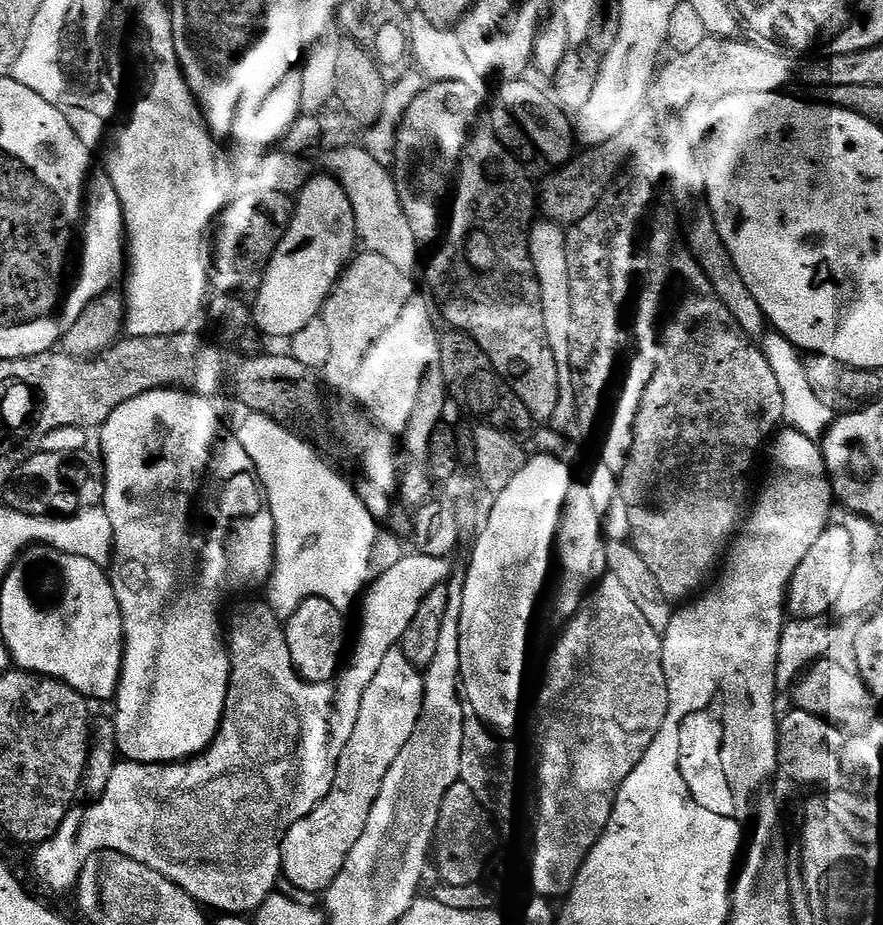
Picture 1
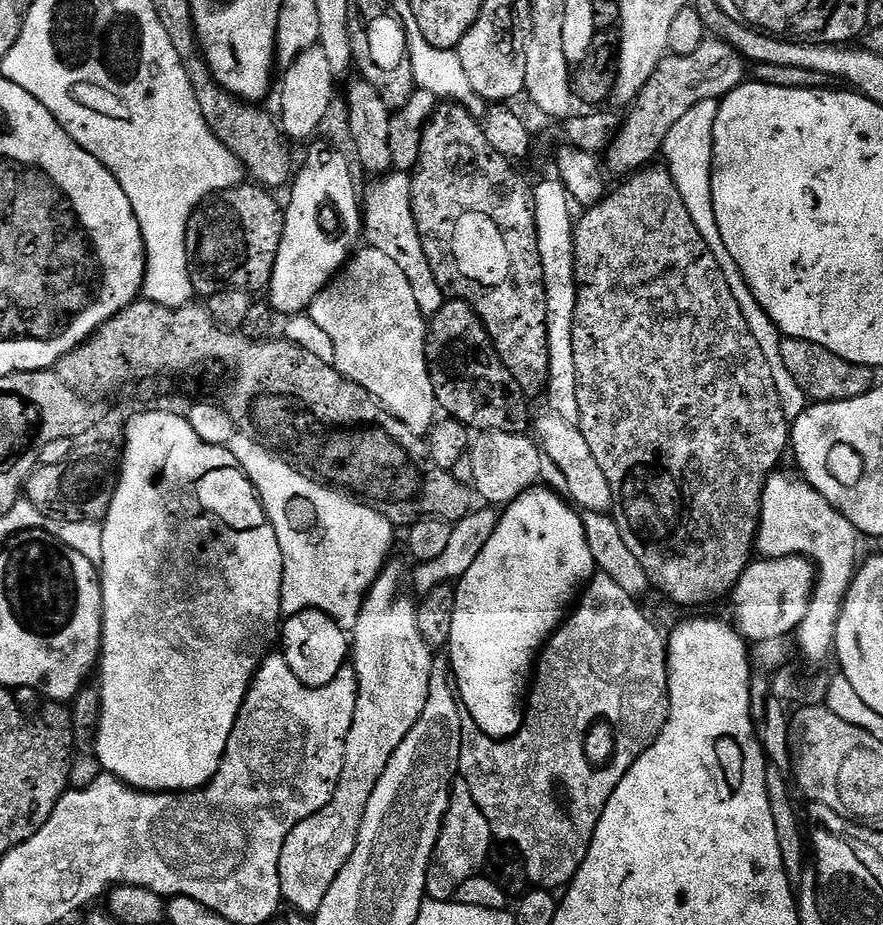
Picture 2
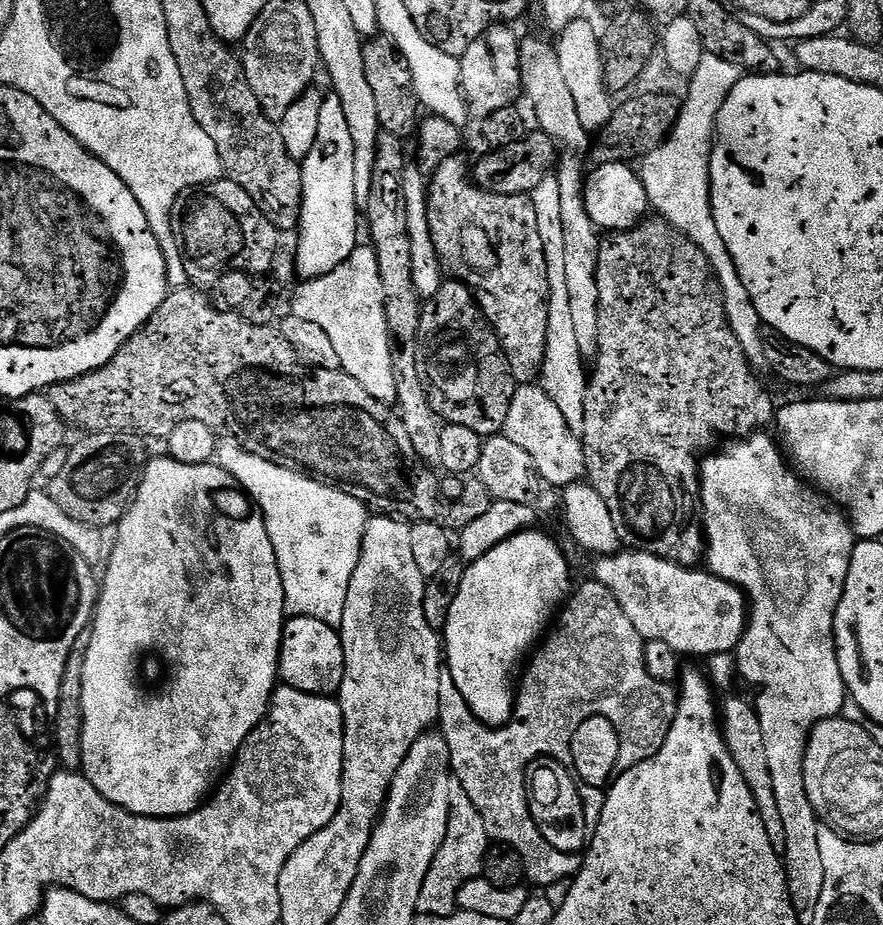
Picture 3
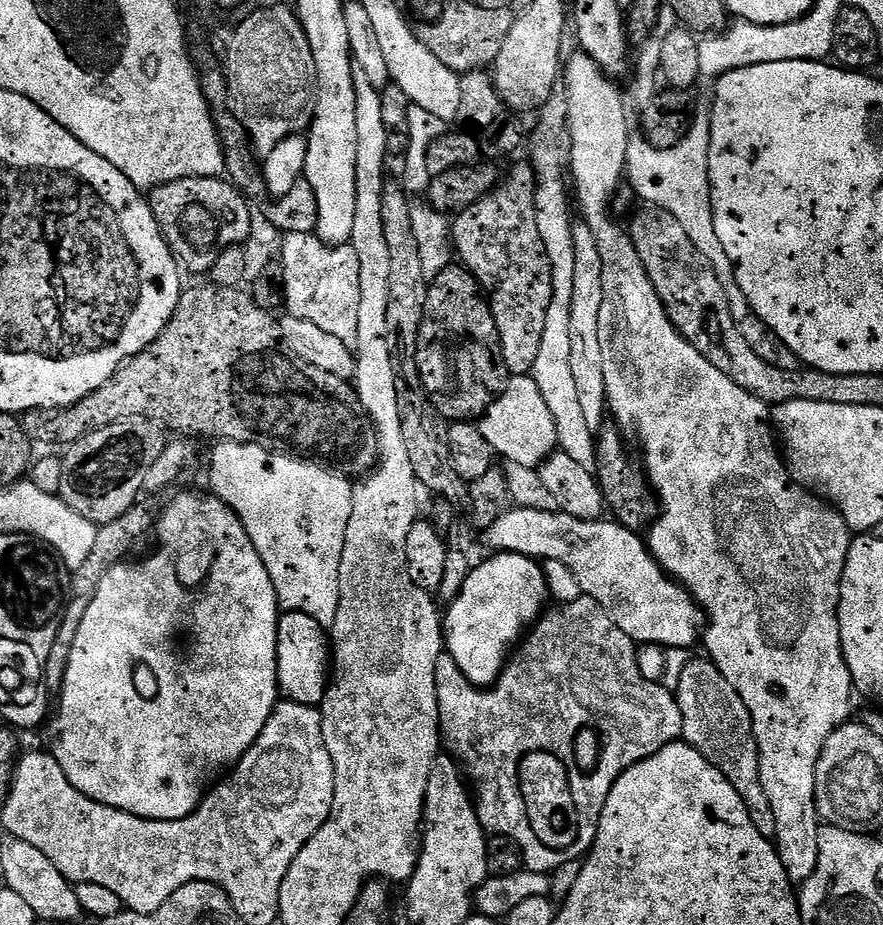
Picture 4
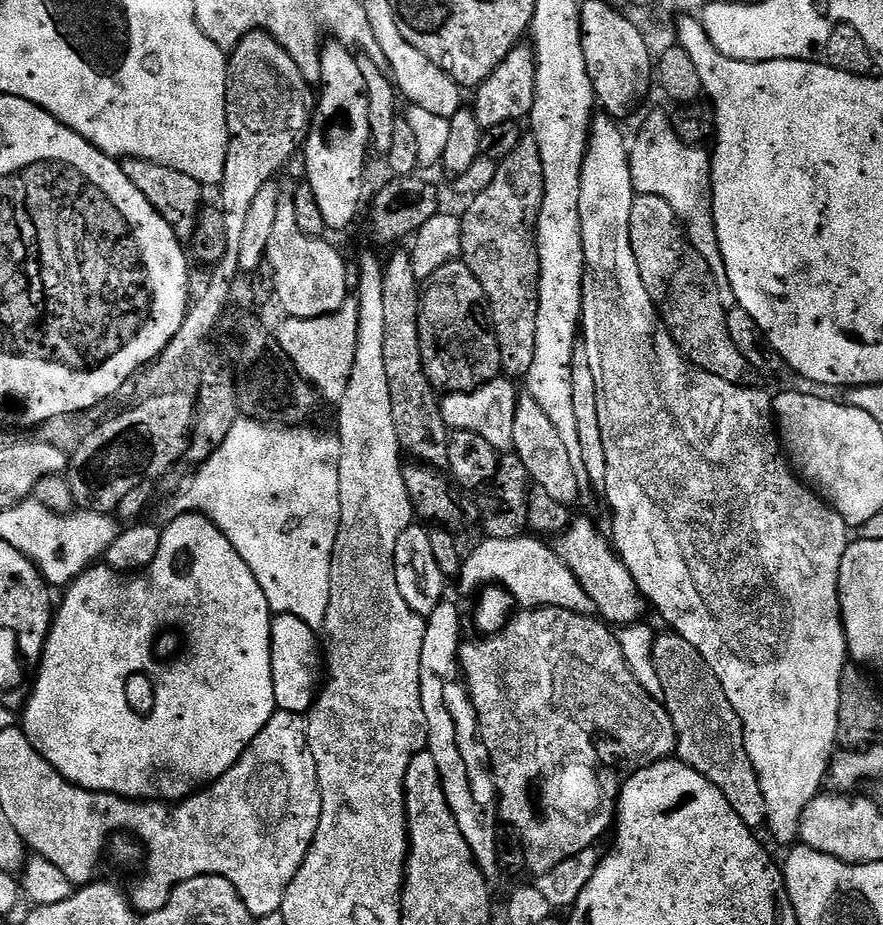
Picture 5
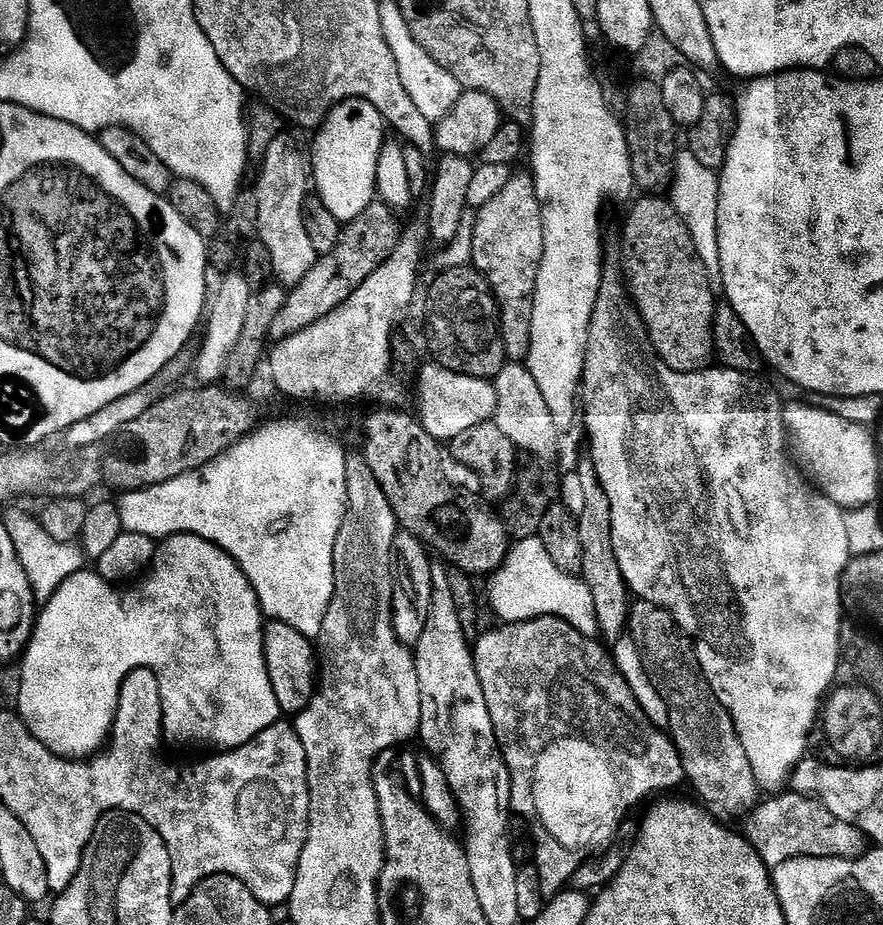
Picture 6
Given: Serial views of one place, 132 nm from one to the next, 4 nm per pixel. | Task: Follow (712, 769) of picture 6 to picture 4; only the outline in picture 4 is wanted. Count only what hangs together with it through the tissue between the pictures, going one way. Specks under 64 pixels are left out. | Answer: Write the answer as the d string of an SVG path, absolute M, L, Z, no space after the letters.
M692 658L689 661L674 691L678 710L682 710L683 743L697 748L715 768L722 770L734 790L738 790L742 802L746 802L746 810L750 810L750 818L754 826L758 826L758 834L775 841L774 806L770 806L770 798L766 798L766 790L762 786L758 742L754 738L750 710L746 710L746 702L742 702L738 690L722 678L722 670L718 670L711 659L703 659Z

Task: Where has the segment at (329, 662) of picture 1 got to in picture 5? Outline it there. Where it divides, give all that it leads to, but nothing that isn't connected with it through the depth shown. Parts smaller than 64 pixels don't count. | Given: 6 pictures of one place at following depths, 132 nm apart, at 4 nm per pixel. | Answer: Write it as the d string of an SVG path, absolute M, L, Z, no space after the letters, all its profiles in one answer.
M294 614L273 615L270 626L270 674L274 678L274 702L279 711L311 712L322 684L322 640L317 629L306 626L306 622L302 622L302 618L294 618Z

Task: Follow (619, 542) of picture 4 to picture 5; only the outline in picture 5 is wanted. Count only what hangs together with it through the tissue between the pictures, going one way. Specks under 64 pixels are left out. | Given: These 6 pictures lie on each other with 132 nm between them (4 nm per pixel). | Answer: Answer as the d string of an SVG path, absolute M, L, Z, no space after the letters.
M573 519L568 528L555 537L554 547L558 558L562 558L574 578L578 578L582 590L590 594L590 602L599 619L612 626L638 624L645 619L646 601L630 570L626 570L609 537L605 533L603 536L590 521Z

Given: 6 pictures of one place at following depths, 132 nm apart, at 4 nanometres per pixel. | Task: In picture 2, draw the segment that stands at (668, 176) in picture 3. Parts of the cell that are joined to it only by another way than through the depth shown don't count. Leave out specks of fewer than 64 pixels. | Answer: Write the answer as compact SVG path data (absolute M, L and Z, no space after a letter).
M703 100L702 103L694 105L678 122L674 122L674 130L666 134L666 142L662 149L662 160L672 175L674 186L678 186L678 194L682 194L682 202L686 202L686 210L690 210L690 218L694 218L694 226L698 226L698 234L710 246L710 254L718 258L718 270L722 270L726 283L730 286L730 293L734 296L734 301L738 302L738 310L742 312L746 320L746 326L754 336L754 342L765 354L766 361L770 364L773 374L774 384L777 387L781 398L781 409L789 421L799 418L806 407L806 397L804 391L790 378L790 370L782 366L782 350L780 341L782 333L776 327L766 310L754 298L738 262L730 258L730 250L726 250L726 242L722 242L722 230L718 230L718 218L714 214L714 202L712 201L712 139L714 138L714 122L720 109L719 103L715 100Z

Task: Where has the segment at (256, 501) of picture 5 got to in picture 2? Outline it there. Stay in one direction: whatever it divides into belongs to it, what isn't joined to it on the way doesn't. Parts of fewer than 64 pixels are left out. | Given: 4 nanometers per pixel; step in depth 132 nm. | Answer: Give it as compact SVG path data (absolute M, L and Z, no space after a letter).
M247 434L233 436L226 446L234 454L234 458L238 458L241 470L255 486L260 501L264 503L268 521L274 526L274 534L278 534L278 546L284 559L281 617L287 618L304 612L307 608L316 608L319 612L325 612L332 620L338 621L341 628L352 629L369 588L380 576L385 564L389 563L388 550L392 546L394 525L367 503L305 474L287 459L263 448L259 440Z

